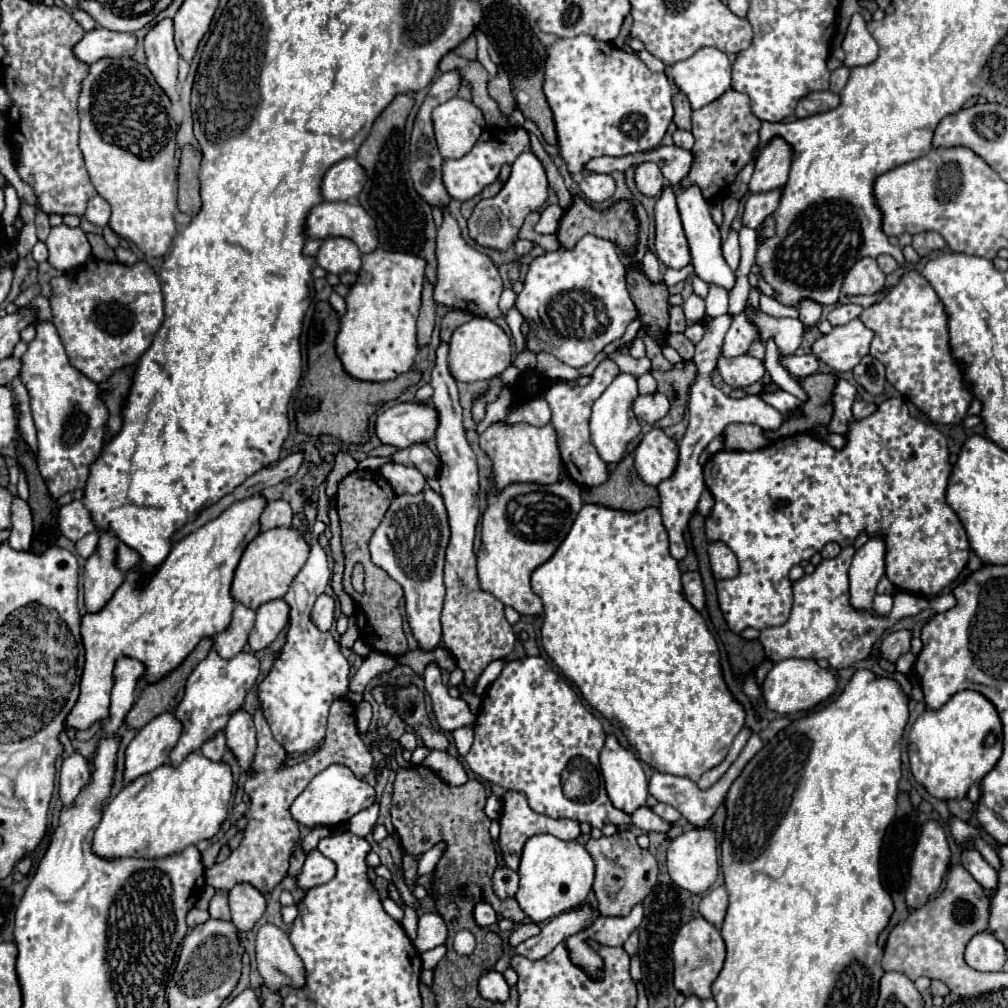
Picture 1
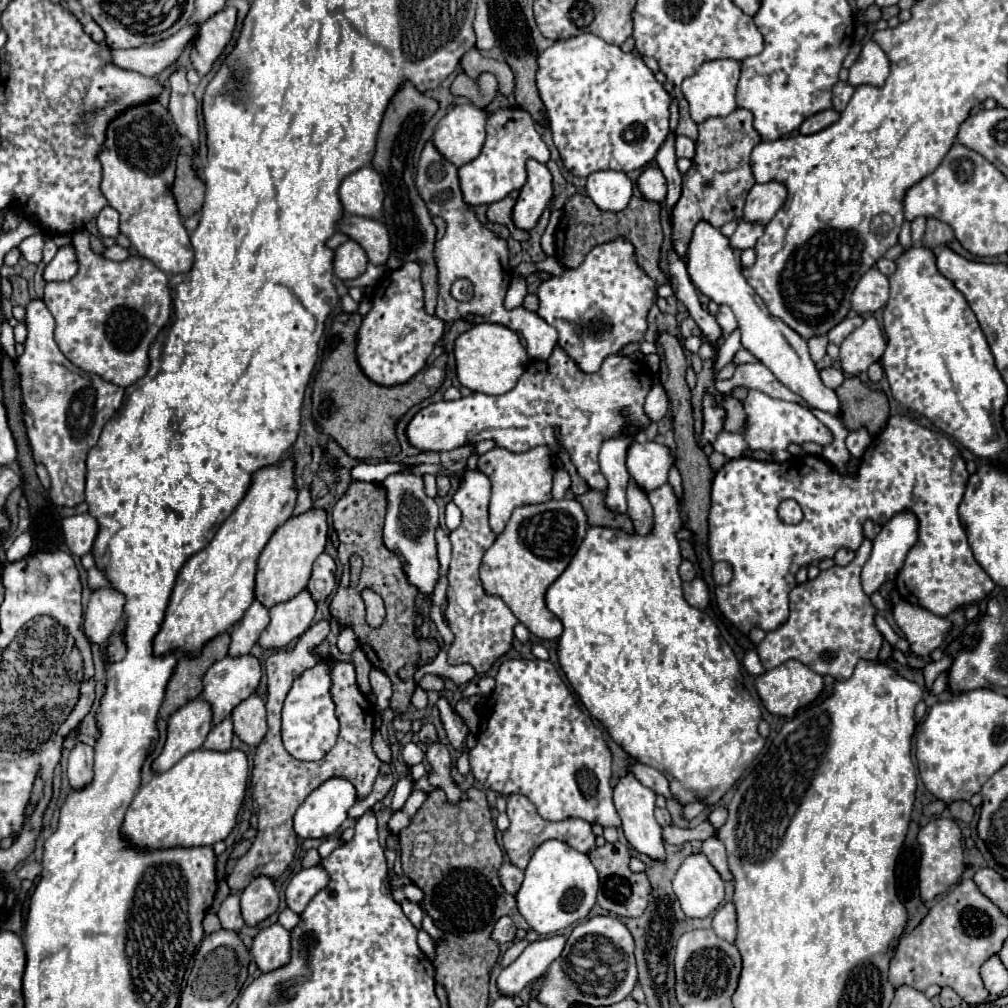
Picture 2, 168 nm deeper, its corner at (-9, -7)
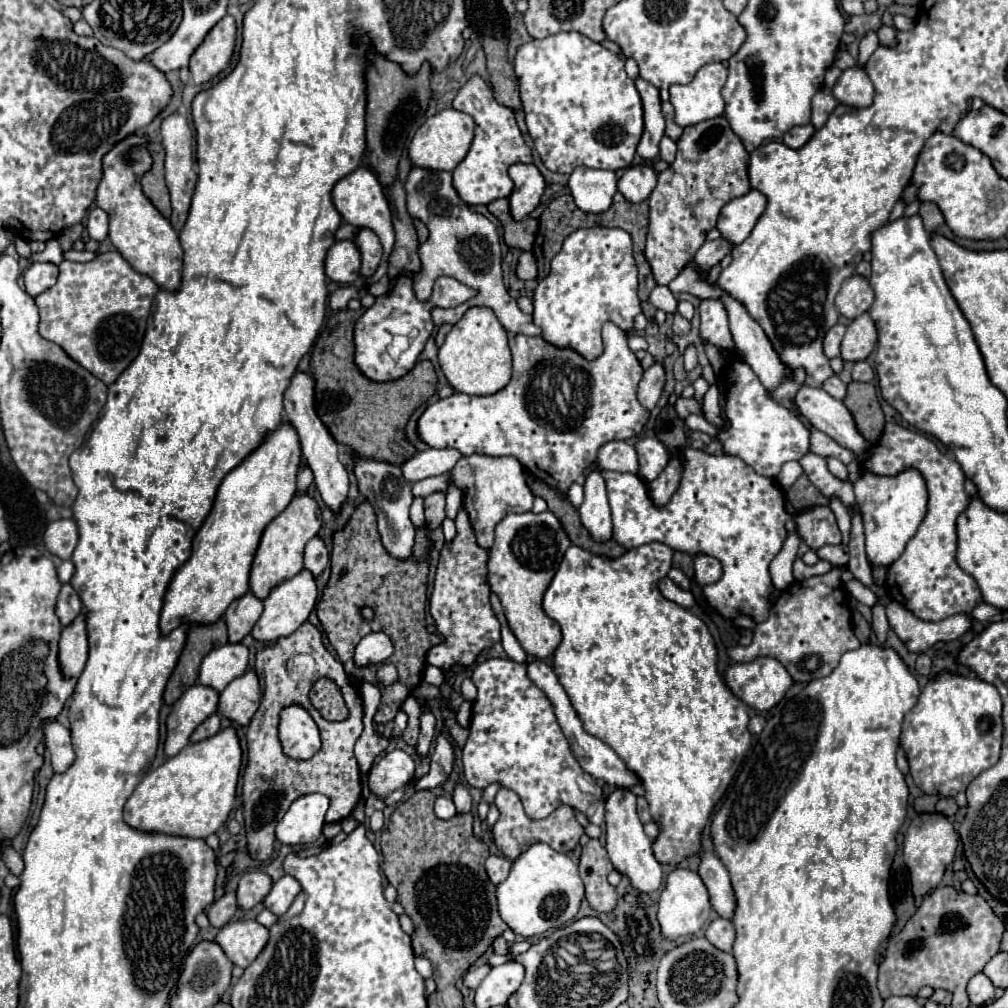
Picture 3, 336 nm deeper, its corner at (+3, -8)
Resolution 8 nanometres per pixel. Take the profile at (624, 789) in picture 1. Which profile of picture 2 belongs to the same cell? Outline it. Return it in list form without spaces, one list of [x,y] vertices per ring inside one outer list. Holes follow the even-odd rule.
[[[626,774],[614,786],[614,804],[616,804],[616,810],[620,814],[622,830],[624,830],[628,844],[638,854],[644,854],[644,856],[648,856],[650,860],[656,860],[656,862],[664,862],[666,850],[664,850],[664,840],[662,840],[662,828],[654,818],[654,806],[656,806],[654,802],[656,802],[656,794],[650,788],[646,788],[644,784],[640,784],[634,774]]]

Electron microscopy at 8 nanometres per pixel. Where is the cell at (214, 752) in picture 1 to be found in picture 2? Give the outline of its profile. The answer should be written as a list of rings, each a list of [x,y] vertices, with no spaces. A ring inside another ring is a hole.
[[[226,716],[222,722],[218,722],[218,724],[210,730],[204,746],[206,746],[208,750],[218,750],[218,752],[230,750],[230,748],[232,748],[232,736],[234,736],[234,732],[232,732],[232,720]]]

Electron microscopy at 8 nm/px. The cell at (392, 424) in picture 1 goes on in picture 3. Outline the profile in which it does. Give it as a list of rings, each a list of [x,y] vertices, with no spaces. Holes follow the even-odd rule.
[[[614,323],[604,325],[604,353],[594,361],[582,359],[572,349],[558,349],[542,337],[516,335],[510,341],[512,351],[512,379],[510,383],[486,397],[472,397],[466,393],[452,393],[428,405],[418,419],[420,439],[434,449],[458,449],[462,455],[492,455],[516,457],[532,475],[546,481],[550,487],[566,493],[572,483],[584,483],[584,471],[596,463],[598,449],[610,441],[636,437],[646,421],[648,411],[636,399],[636,387],[642,379],[642,367],[636,355],[628,349],[626,333]]]

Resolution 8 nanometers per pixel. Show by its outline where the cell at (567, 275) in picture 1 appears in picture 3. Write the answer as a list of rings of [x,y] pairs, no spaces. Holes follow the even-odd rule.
[[[592,227],[578,229],[570,233],[562,245],[562,251],[552,259],[552,269],[546,279],[542,279],[532,297],[534,303],[534,323],[542,327],[542,337],[550,345],[560,349],[574,349],[588,361],[602,353],[602,325],[612,321],[622,331],[634,329],[634,317],[642,311],[638,299],[638,273],[632,257],[632,239],[624,229]]]

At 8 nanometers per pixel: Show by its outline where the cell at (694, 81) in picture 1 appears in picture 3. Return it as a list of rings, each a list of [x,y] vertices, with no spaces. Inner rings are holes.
[[[708,63],[698,69],[690,83],[672,85],[670,103],[676,111],[676,123],[680,127],[688,127],[722,115],[724,99],[720,89],[724,87],[726,77],[728,69],[724,63]]]

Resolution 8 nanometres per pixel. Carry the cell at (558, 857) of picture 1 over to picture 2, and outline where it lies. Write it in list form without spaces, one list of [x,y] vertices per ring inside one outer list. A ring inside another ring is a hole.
[[[546,840],[530,858],[526,866],[526,876],[516,892],[518,912],[530,924],[530,928],[538,934],[556,934],[566,926],[588,916],[592,906],[596,904],[598,894],[598,874],[592,866],[590,858],[566,842]]]

